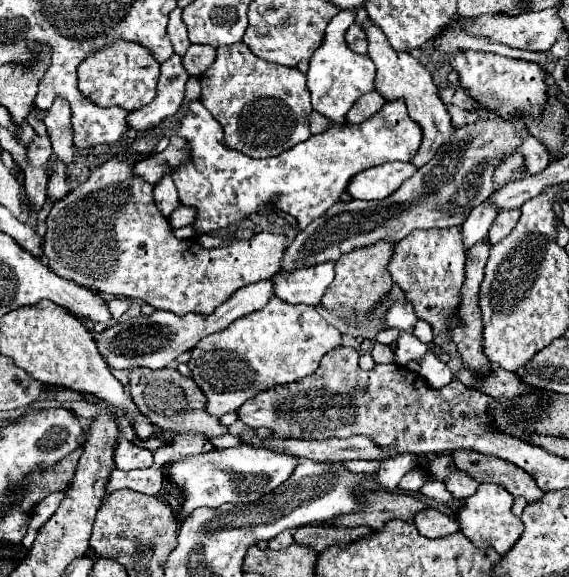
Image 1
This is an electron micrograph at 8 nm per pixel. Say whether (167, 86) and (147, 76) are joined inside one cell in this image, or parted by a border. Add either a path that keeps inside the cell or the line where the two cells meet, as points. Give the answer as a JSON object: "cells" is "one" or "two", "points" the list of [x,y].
{"cells":"two","points":[[129,112],[133,113],[134,111],[137,111],[138,109],[141,109],[142,107],[149,105],[156,98],[161,62]]}

